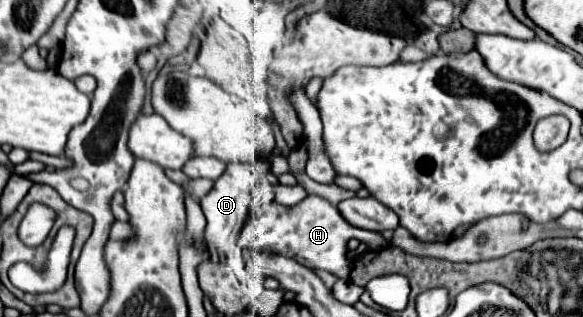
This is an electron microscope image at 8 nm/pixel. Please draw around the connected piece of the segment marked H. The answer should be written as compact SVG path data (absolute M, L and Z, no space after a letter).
M306 196L296 206L282 206L278 202L252 206L237 244L243 249L260 248L272 254L282 254L282 256L294 258L298 264L306 268L312 268L312 270L320 268L346 280L350 274L350 260L346 258L346 242L350 238L366 242L374 250L388 246L388 242L378 232L354 228L352 224L348 224L338 214L338 208L332 206L328 200L320 196Z

